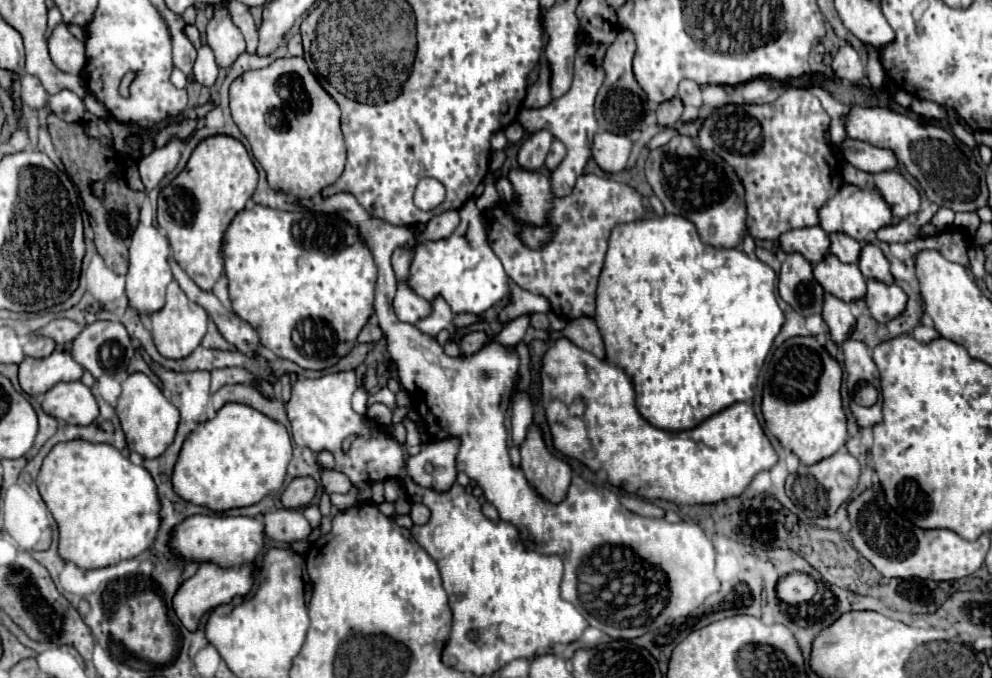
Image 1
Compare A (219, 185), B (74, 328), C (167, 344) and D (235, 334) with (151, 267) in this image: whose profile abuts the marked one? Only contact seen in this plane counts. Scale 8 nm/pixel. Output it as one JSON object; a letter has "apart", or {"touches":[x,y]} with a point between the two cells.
{"A":{"touches":[166,237]},"B":"apart","C":{"touches":[164,300]},"D":{"touches":[171,268]}}

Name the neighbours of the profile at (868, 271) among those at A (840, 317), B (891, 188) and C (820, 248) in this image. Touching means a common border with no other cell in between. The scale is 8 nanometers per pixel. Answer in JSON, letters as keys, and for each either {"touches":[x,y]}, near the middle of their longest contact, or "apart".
{"A":"apart","B":"apart","C":"apart"}

